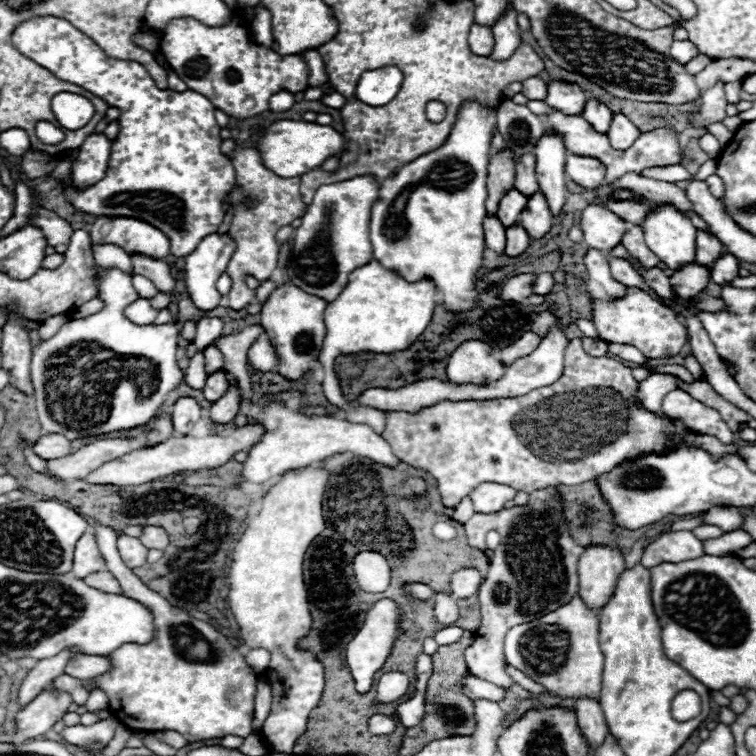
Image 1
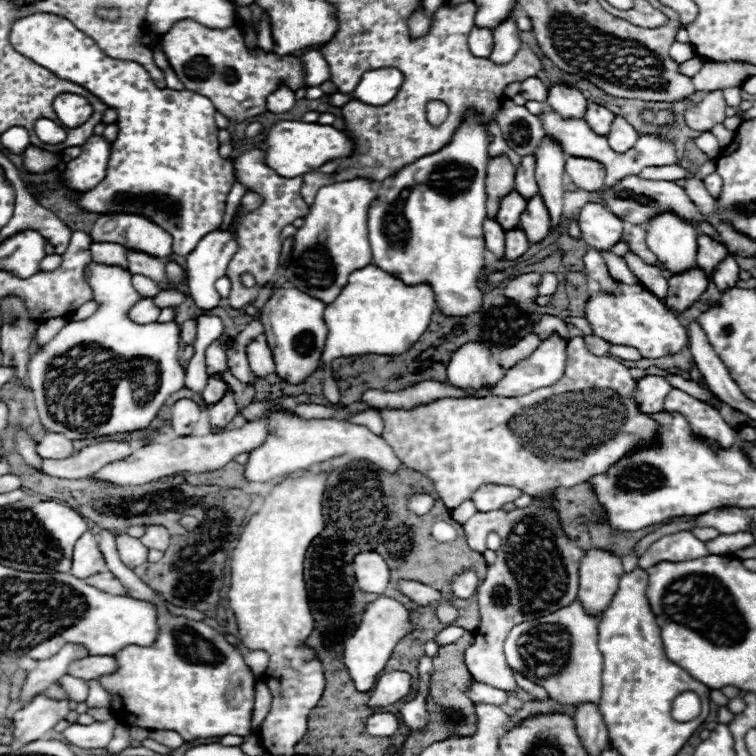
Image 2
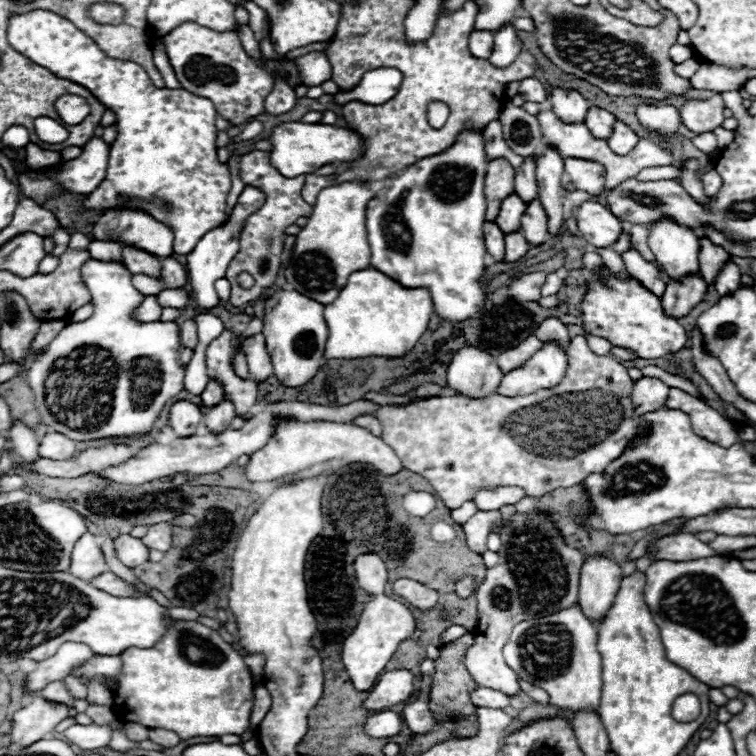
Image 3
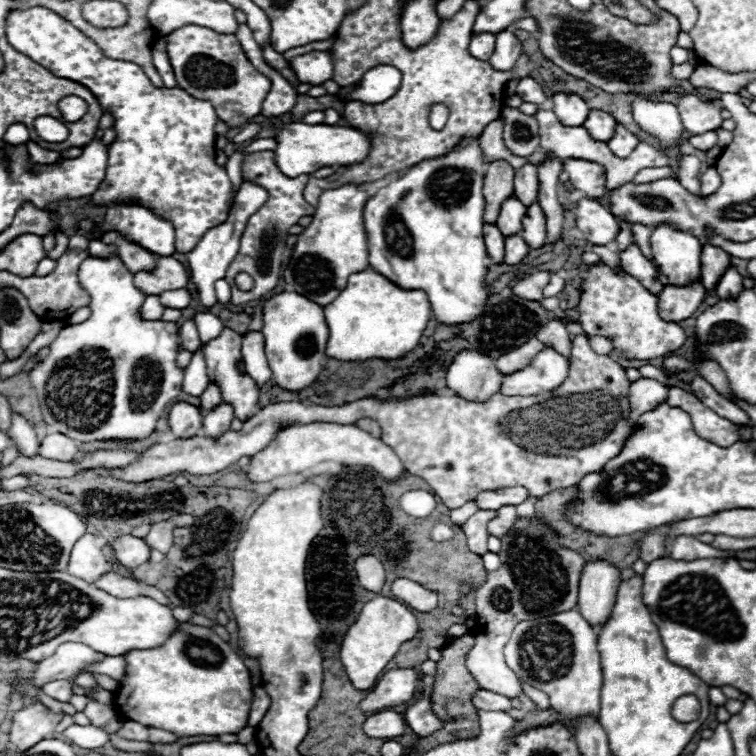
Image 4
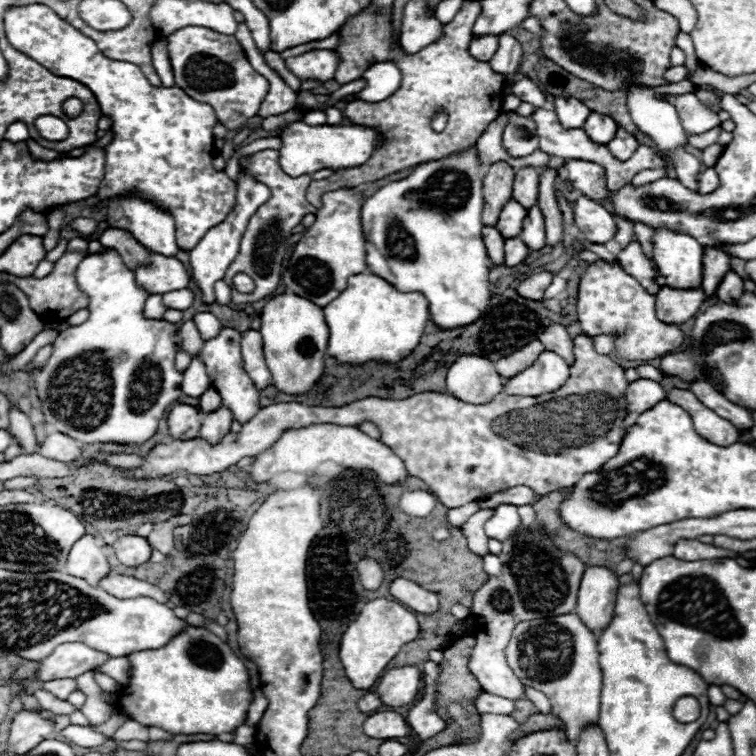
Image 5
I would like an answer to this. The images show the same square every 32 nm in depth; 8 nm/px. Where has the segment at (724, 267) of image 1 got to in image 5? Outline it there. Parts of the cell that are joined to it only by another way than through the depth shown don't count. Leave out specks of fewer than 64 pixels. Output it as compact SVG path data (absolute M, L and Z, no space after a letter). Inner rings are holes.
M728 272L718 288L718 300L722 302L738 302L744 294L744 282L736 272Z

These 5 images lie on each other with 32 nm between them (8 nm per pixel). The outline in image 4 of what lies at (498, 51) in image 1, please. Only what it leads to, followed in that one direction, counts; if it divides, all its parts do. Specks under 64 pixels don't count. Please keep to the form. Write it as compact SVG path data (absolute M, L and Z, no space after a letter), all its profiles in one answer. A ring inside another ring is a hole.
M504 30L496 34L496 50L488 62L492 64L492 68L498 68L504 72L504 70L514 68L520 54L522 54L520 40L510 30Z

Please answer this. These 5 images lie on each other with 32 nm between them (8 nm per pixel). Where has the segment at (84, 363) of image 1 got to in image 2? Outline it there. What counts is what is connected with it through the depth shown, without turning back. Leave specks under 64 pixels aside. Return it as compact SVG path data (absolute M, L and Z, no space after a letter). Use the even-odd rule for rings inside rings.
M92 262L86 268L86 274L98 310L78 324L66 324L46 346L38 348L34 362L30 364L28 384L36 398L40 422L48 432L62 432L70 440L146 430L164 402L184 386L184 368L176 360L180 350L180 328L176 324L134 324L128 318L128 310L142 300L132 286L132 274L128 270ZM106 352L118 362L104 362Z

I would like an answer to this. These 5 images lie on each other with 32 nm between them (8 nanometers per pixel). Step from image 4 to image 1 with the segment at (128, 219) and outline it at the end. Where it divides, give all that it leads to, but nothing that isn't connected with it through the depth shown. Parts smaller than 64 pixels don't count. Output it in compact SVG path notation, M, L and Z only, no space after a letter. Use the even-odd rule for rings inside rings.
M100 216L90 230L92 244L118 244L128 254L138 252L150 258L166 258L170 254L170 238L146 224L128 216Z

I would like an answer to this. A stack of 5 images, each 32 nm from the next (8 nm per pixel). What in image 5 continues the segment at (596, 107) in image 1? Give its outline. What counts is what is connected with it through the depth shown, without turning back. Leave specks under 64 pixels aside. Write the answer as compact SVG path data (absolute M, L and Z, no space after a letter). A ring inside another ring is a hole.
M590 112L590 118L586 120L586 124L584 124L582 128L584 128L586 134L590 136L590 140L594 140L594 142L598 142L598 144L608 144L608 142L616 136L618 124L616 124L610 116Z

